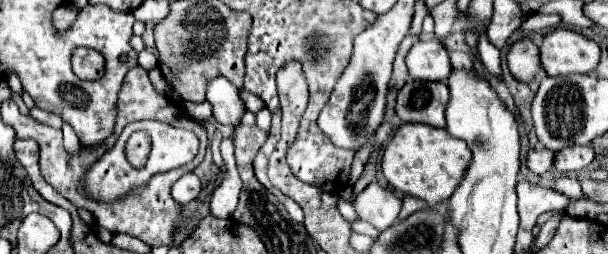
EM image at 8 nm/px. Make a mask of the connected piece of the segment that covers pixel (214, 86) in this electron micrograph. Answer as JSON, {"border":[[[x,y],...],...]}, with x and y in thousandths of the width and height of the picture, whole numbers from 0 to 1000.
{"border":[[[357,299],[354,315],[344,323],[340,394],[350,417],[350,457],[360,488],[373,488],[387,504],[396,488],[396,465],[406,441],[393,378],[393,346],[383,339],[377,315],[370,315],[367,299]]]}

